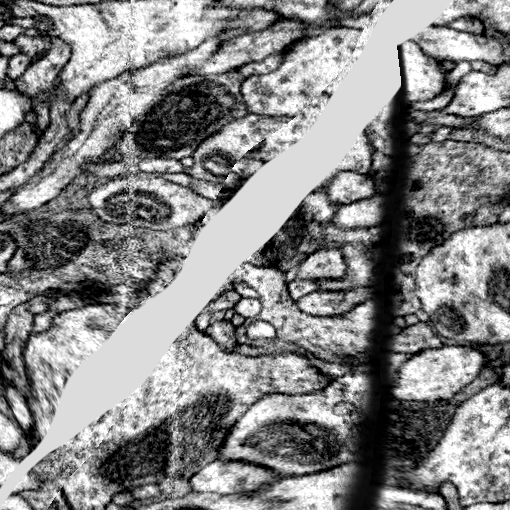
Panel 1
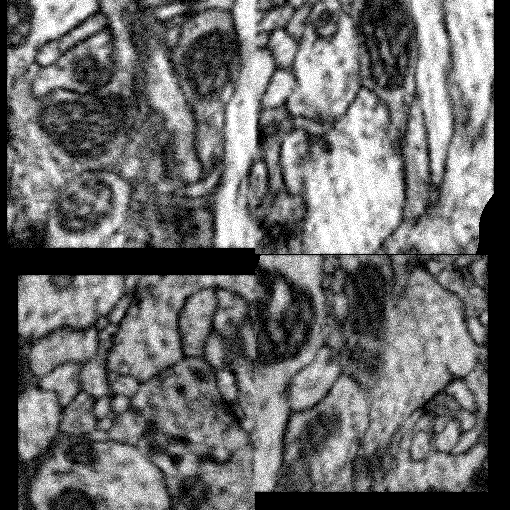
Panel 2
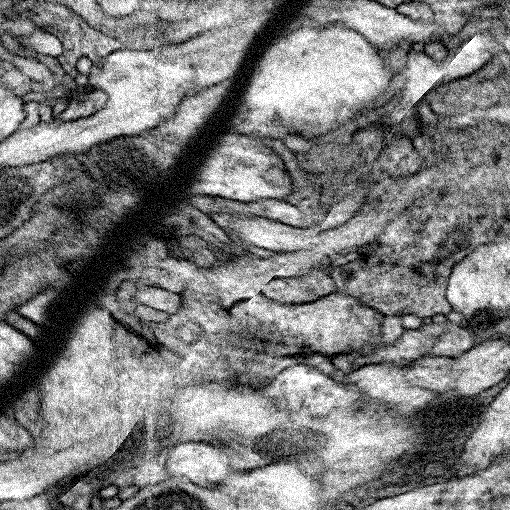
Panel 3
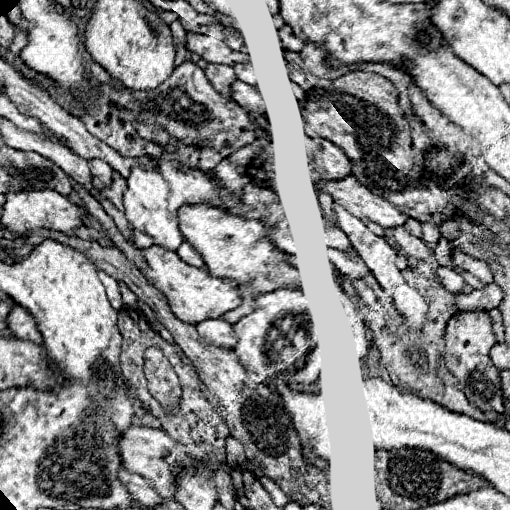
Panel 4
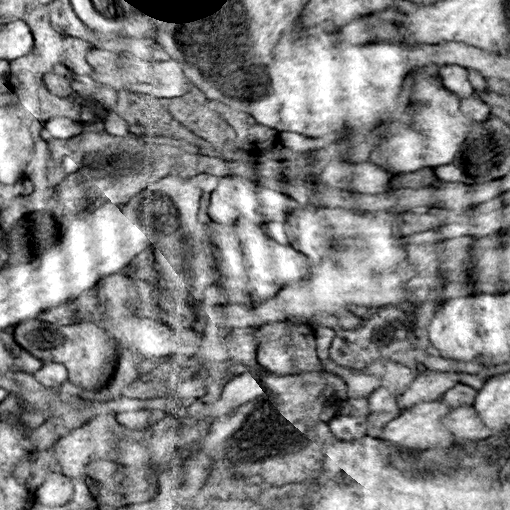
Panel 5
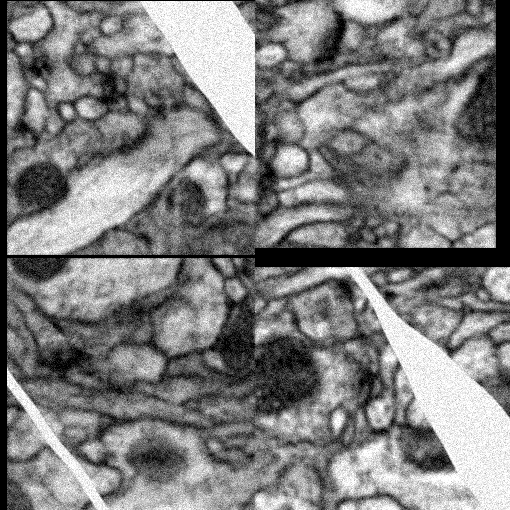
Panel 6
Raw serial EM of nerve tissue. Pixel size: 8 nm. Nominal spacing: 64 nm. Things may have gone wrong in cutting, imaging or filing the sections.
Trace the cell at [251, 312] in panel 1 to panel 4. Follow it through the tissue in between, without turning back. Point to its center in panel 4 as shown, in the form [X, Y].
[415, 246]

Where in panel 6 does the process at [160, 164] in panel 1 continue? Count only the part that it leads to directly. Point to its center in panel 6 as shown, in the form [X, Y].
[231, 162]

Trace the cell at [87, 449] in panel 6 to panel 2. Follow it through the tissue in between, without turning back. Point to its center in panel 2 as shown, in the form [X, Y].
[297, 21]

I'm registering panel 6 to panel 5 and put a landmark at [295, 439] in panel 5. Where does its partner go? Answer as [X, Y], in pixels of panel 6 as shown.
[307, 389]

